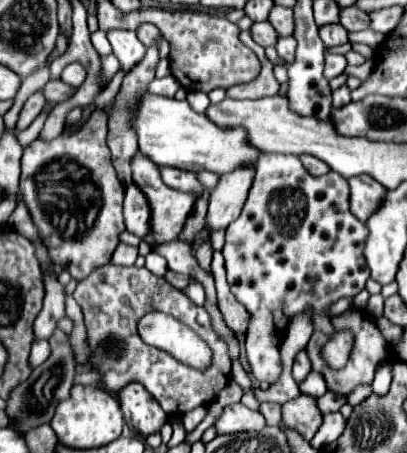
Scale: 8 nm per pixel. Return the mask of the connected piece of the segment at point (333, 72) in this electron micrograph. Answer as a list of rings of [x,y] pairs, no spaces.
[[[326,54],[326,68],[324,68],[324,76],[326,80],[332,80],[336,76],[340,76],[344,72],[344,68],[348,66],[344,56],[338,54]]]

